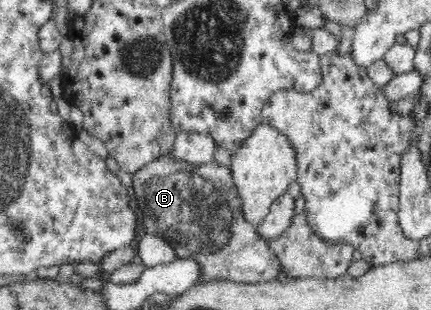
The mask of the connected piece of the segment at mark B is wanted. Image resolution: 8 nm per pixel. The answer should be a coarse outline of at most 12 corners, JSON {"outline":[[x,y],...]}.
{"outline":[[170,153],[132,175],[138,230],[194,285],[283,280],[231,166]]}

